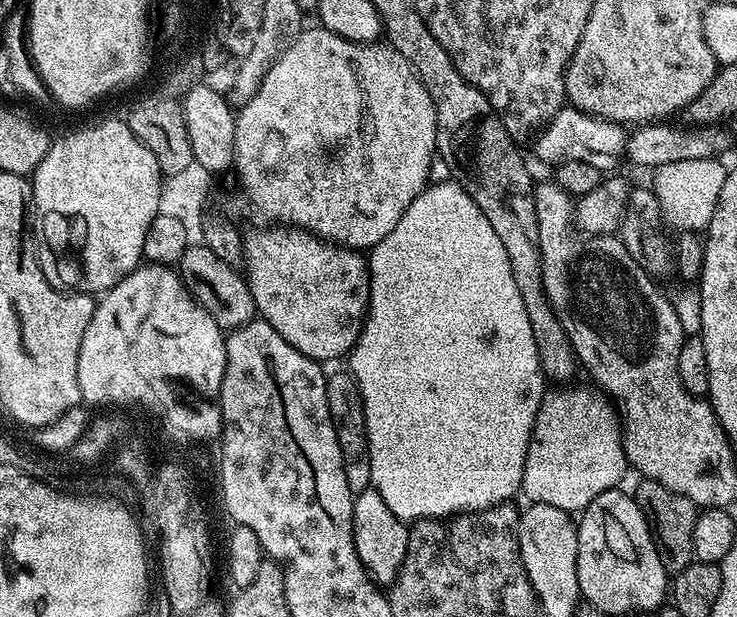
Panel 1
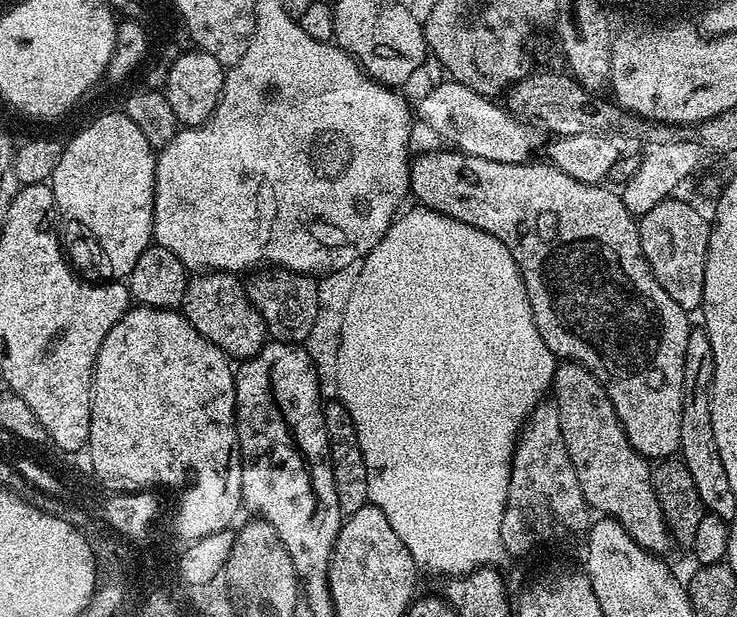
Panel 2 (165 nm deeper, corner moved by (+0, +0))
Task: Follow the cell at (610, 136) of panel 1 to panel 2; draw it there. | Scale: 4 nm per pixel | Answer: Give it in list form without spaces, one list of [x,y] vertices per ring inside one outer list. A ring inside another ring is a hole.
[[[445,80],[426,93],[416,105],[417,117],[442,139],[450,142],[451,147],[468,156],[486,158],[487,161],[506,162],[507,164],[523,164],[533,156],[532,150],[545,143],[545,133],[535,124],[528,120],[517,118],[508,112],[505,107],[496,106],[496,102],[489,97],[484,97],[462,83],[453,80]]]

